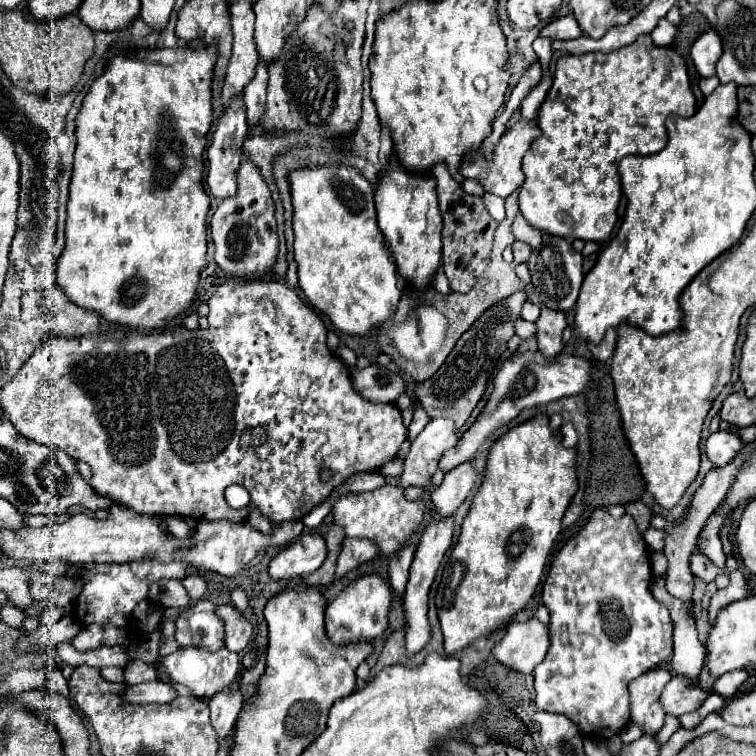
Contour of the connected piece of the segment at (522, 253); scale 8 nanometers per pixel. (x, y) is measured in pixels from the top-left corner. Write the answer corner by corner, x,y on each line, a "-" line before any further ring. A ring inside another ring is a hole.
514,240
512,250
514,250
514,262
516,262
516,264
526,262
526,260
528,260
528,256
532,254
532,248
530,248
528,244
524,244
524,242
518,242
518,240

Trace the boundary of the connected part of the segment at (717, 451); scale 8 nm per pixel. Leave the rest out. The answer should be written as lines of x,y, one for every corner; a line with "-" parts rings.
724,430
710,434
706,440
706,446
704,446
708,460
714,466
726,466
740,448
742,448
742,440
736,434
724,432

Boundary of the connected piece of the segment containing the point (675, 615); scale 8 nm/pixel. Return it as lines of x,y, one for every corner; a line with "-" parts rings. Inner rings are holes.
658,580
652,586
654,598
666,604
672,622
676,624
674,628
674,652
672,652
672,670
674,674
688,676
692,680
698,680
702,662
706,658
706,648
700,644
698,634
696,634
696,624
694,618
688,616
688,610
684,604
676,598
672,598
668,592
658,592

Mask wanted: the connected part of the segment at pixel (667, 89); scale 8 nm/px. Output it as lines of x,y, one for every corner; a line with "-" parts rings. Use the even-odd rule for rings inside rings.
642,36
638,38
634,44
618,48
614,52
602,54
602,52
586,52
580,56
562,56
556,62
556,72
554,72
554,82
552,88
546,94
546,100
542,102
542,106
538,108
538,116
536,116
536,124
540,124
540,136
536,140
532,140
530,150
524,154
522,160
522,170
524,170
524,184
520,186
520,212
526,218
526,222
542,232
548,232
552,236
564,236
564,238
580,238
580,240
592,240
592,242
606,242
614,230
614,224
618,220
616,210
618,210
618,202
620,202
620,176
618,176
618,164
624,156
628,154
656,154
666,146
666,118
670,114
682,116
682,118
690,118
696,114
696,98
692,94
690,88
690,80
688,80
688,72
686,72
686,60
674,50
674,48
660,48
654,46
654,42
650,40
650,36

